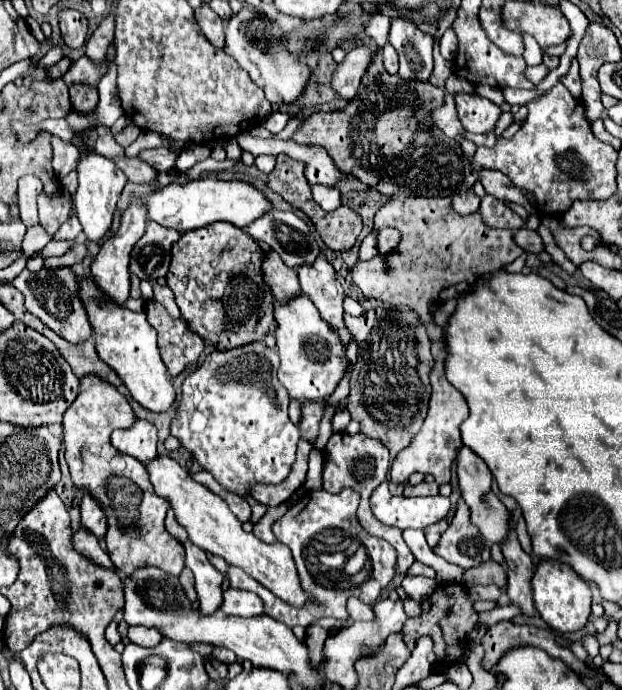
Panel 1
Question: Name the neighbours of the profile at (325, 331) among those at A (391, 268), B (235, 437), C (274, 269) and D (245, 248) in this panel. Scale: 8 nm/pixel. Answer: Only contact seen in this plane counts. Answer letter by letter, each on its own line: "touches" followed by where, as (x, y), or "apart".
A: apart
B: touches (278, 377)
C: touches (289, 300)
D: touches (274, 318)

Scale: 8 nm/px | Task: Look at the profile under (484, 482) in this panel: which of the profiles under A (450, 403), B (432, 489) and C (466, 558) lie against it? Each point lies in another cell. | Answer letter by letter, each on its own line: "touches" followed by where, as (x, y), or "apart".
A: touches (457, 453)
B: apart
C: touches (473, 524)

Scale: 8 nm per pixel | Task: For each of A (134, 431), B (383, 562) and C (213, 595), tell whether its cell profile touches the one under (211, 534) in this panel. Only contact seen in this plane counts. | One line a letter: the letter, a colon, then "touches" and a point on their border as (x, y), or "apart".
A: touches (151, 459)
B: touches (268, 588)
C: touches (196, 545)

